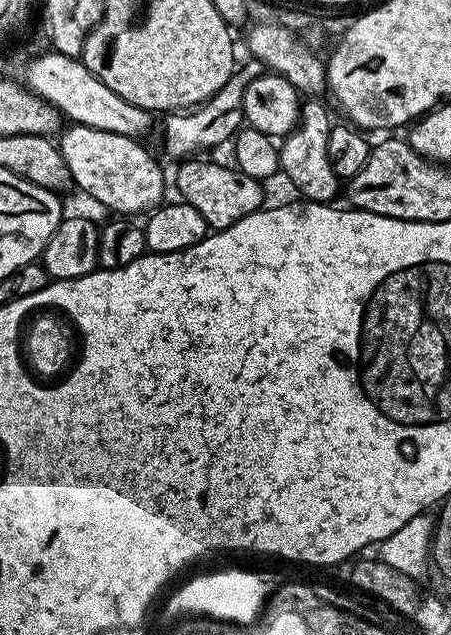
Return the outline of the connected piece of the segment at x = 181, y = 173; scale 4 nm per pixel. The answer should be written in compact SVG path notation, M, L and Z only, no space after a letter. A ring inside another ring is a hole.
M192 156L180 161L175 170L175 186L179 189L178 197L187 202L205 220L212 230L228 230L237 220L245 220L253 212L264 209L264 183L253 176L245 176L245 172L235 169L234 165L222 166L219 162L206 162L206 157Z

